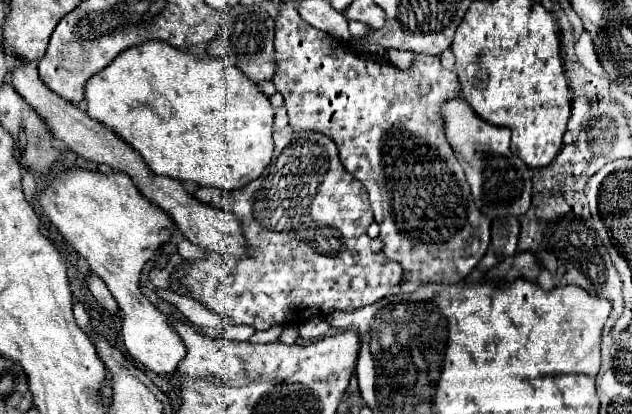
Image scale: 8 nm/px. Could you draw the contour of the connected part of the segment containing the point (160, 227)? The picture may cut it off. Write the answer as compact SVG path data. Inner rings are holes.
M80 168L68 170L44 190L38 202L44 216L74 250L88 260L90 270L106 282L116 298L124 314L122 336L130 356L156 374L172 374L186 356L186 346L168 324L168 318L142 296L138 280L144 264L174 236L174 220L160 206L144 198L124 172L100 174Z

